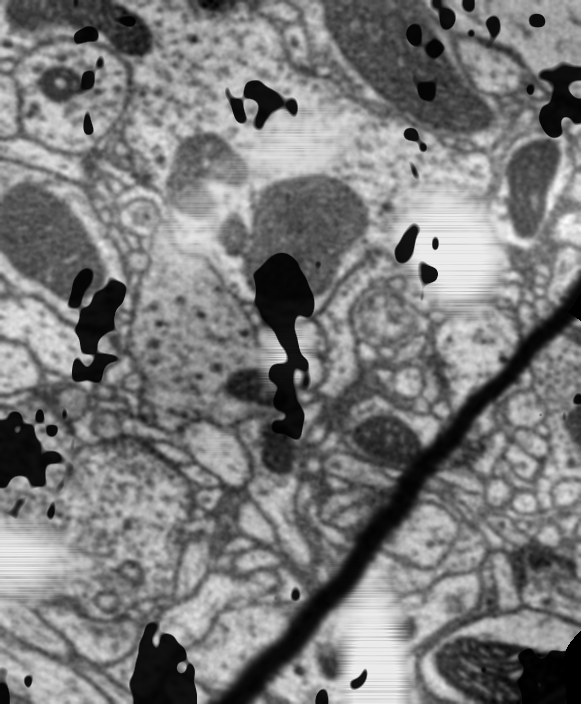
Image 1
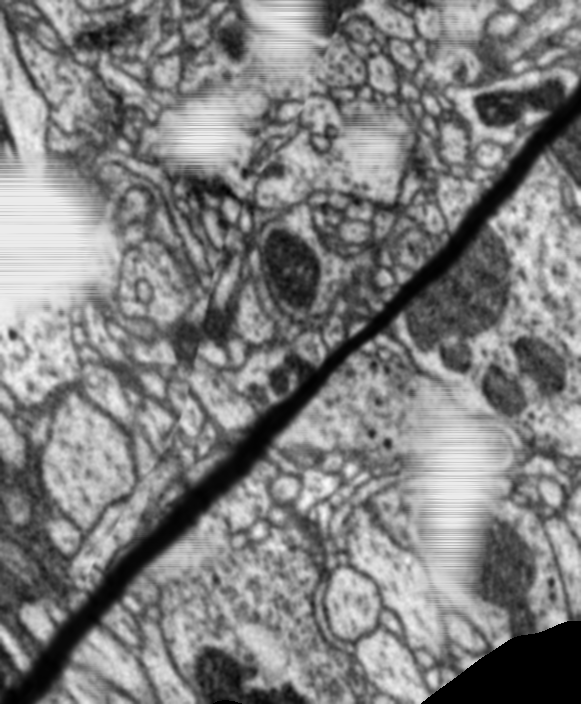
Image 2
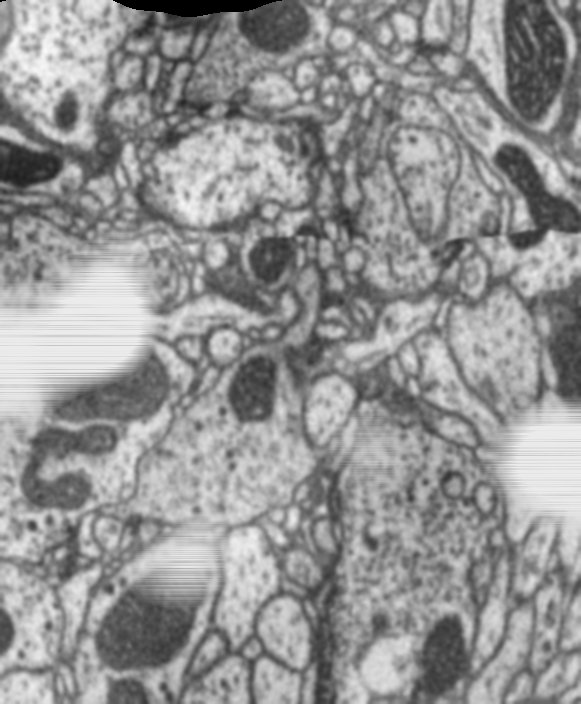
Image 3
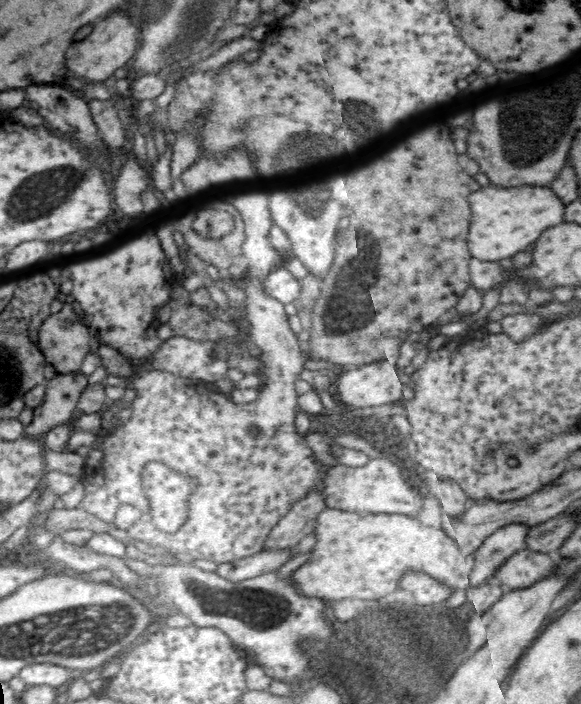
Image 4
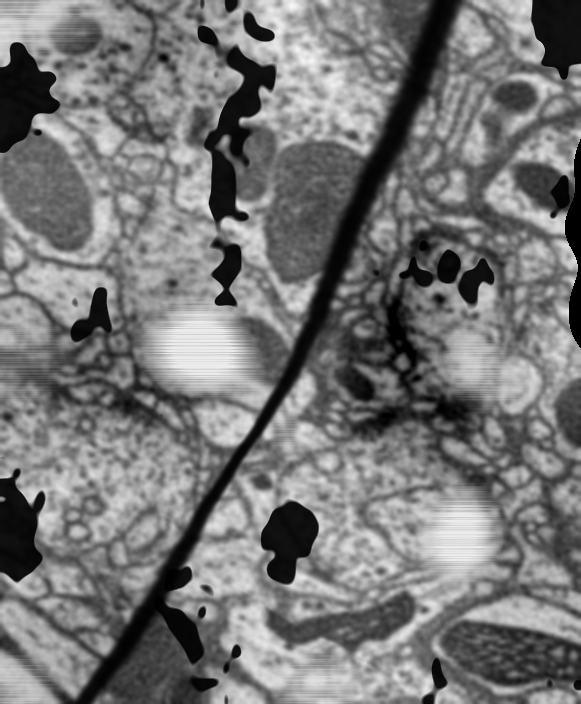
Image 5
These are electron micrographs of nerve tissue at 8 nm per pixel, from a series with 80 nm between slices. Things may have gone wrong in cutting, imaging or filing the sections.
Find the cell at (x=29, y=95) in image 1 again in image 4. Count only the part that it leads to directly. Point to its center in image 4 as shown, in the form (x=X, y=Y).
(x=520, y=6)

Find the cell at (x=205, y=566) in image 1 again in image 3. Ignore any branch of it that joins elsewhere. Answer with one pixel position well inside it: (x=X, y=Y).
(x=453, y=428)

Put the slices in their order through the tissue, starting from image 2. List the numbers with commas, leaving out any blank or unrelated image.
2, 1, 3, 5, 4

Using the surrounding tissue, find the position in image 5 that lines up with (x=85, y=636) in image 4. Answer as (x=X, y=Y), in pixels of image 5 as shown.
(x=504, y=659)

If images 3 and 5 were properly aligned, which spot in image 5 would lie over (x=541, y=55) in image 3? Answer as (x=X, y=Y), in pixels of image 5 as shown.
(x=494, y=661)

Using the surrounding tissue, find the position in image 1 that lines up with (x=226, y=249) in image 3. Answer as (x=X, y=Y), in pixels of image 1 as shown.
(x=407, y=399)

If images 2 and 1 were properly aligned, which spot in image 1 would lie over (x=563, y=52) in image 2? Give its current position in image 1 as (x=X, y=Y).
(x=576, y=151)

